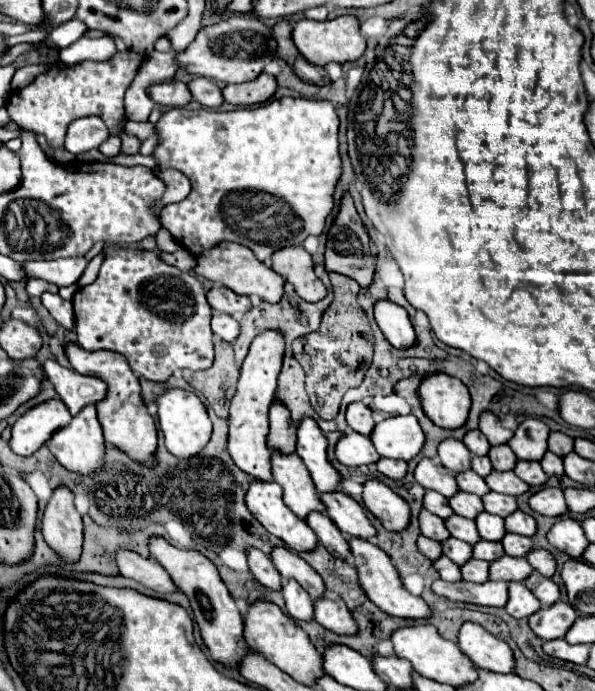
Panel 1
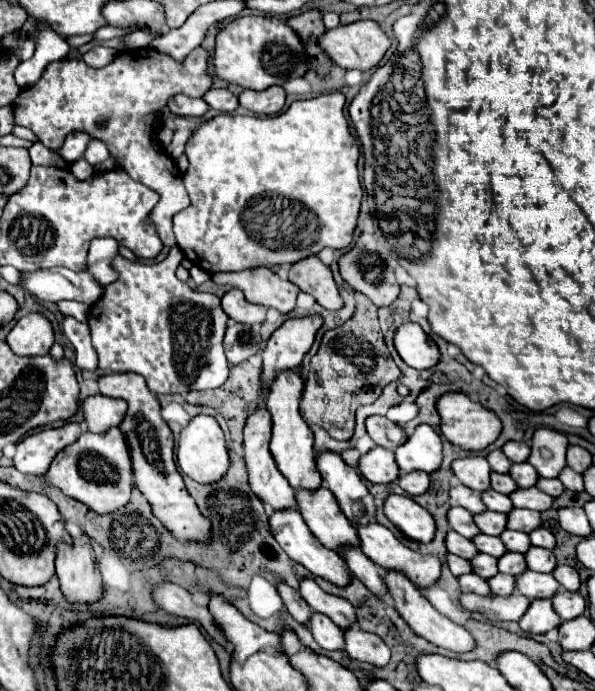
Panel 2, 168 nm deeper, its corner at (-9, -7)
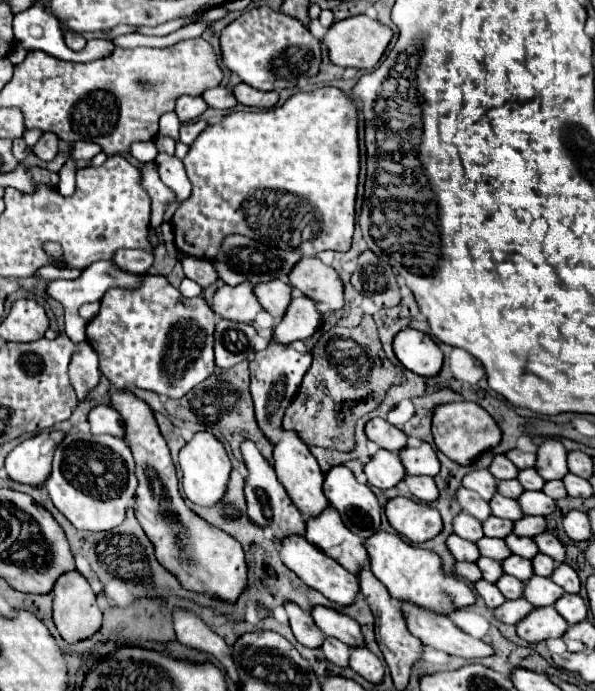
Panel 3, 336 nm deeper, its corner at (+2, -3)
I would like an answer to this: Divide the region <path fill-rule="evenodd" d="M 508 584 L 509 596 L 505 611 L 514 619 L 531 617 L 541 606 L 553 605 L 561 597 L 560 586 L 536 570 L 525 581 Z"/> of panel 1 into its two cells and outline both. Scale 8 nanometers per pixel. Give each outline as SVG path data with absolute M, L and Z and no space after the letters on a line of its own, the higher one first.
M536 570L528 579L522 582L541 601L542 606L550 606L560 600L560 586L554 583L551 578L540 575Z
M512 582L509 584L509 596L505 611L514 619L531 617L541 609L541 601L531 593L523 582Z

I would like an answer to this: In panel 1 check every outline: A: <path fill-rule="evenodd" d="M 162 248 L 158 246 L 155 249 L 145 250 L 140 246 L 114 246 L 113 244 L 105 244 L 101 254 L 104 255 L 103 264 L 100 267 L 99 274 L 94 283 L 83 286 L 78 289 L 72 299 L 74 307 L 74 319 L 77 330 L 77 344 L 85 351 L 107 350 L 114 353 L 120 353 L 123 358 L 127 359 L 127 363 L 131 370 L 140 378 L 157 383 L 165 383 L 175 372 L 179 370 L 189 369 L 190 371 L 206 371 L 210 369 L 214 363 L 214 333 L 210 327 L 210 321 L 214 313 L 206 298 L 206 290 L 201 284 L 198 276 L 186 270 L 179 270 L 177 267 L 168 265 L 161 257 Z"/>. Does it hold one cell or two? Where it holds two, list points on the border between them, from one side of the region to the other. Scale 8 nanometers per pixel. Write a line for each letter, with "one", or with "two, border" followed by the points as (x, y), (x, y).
A: one

